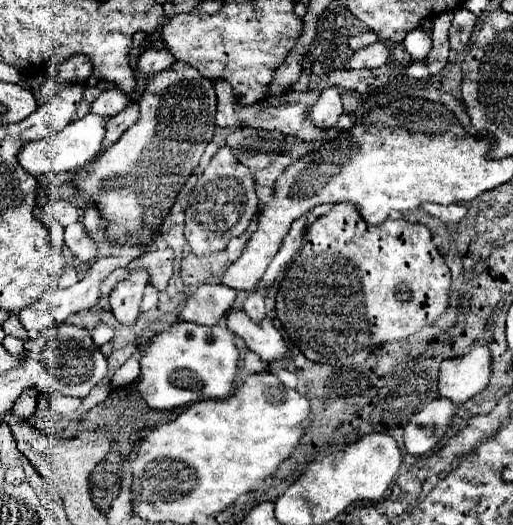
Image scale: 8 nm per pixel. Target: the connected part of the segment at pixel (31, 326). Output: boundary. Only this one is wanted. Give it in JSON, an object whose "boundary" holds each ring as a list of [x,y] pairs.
{"boundary":[[[129,243],[129,245],[123,245],[123,247],[121,247],[121,255],[117,255],[117,257],[113,257],[113,255],[111,255],[111,257],[99,257],[99,259],[89,267],[89,271],[85,273],[85,277],[83,277],[81,281],[77,281],[75,285],[71,285],[71,287],[67,287],[67,289],[51,289],[51,291],[47,291],[47,293],[43,293],[39,301],[35,301],[33,305],[25,307],[25,311],[19,313],[21,325],[23,325],[27,331],[41,331],[41,329],[45,329],[45,327],[51,327],[53,323],[63,323],[63,321],[67,321],[73,313],[79,313],[79,311],[83,311],[83,309],[91,309],[91,307],[97,303],[99,295],[101,295],[99,287],[101,287],[101,283],[105,281],[105,277],[107,277],[111,271],[119,269],[119,267],[127,267],[133,259],[139,259],[141,255],[145,255],[149,248],[150,246],[148,245]]]}

